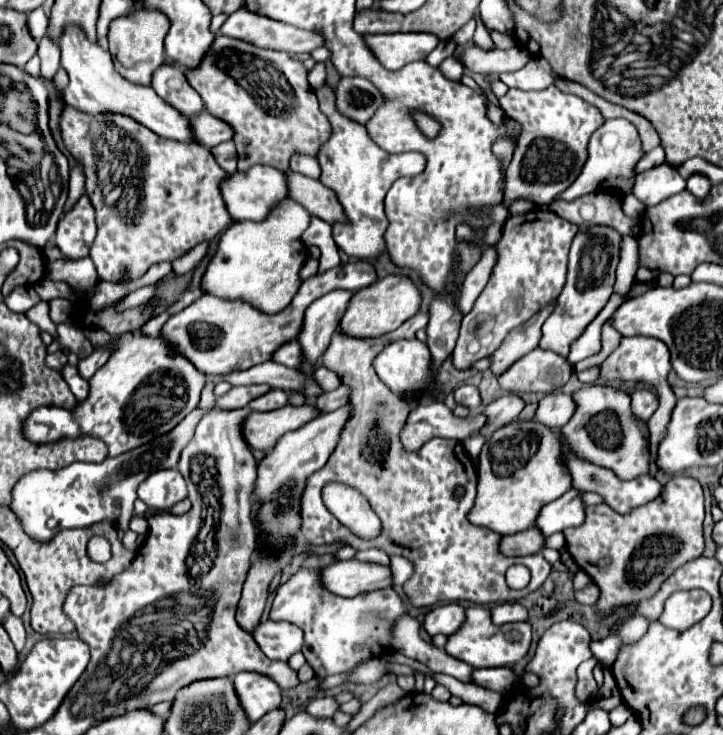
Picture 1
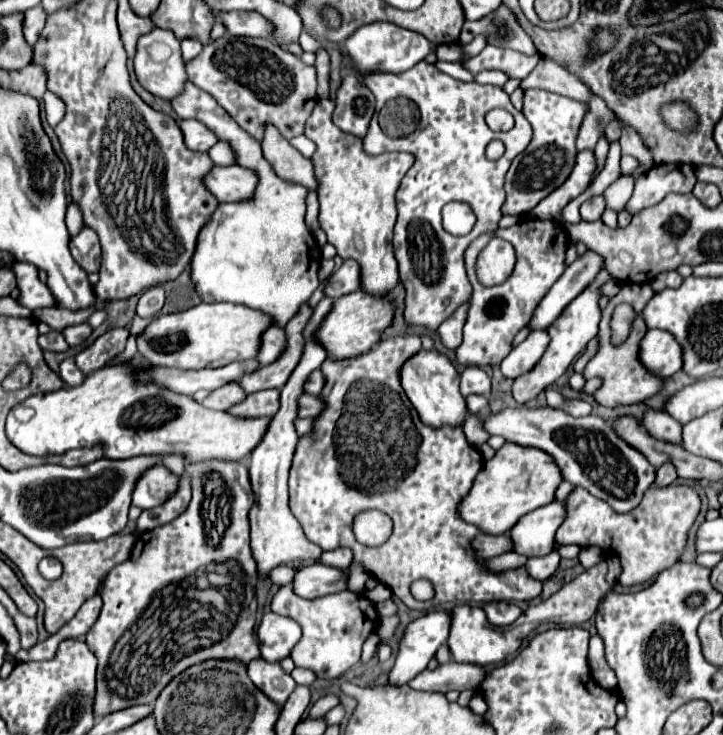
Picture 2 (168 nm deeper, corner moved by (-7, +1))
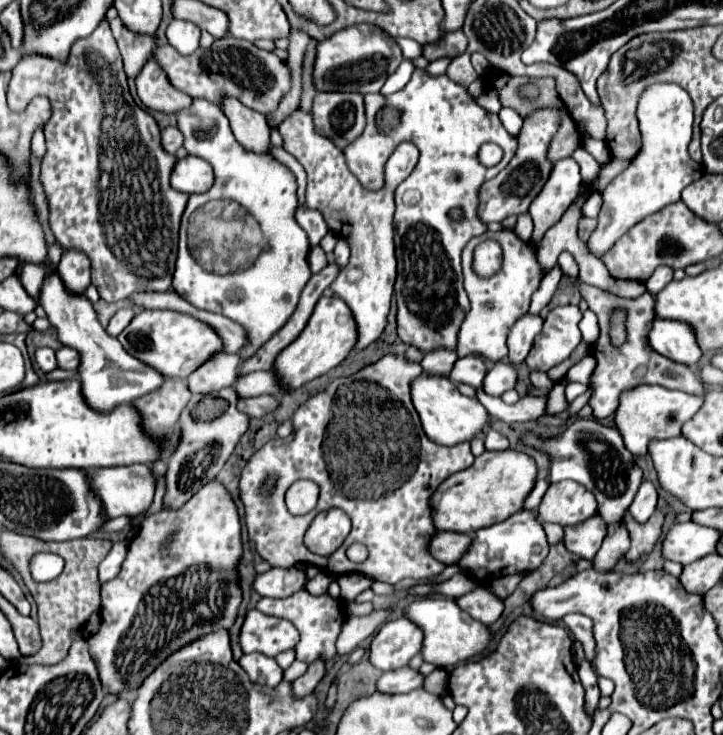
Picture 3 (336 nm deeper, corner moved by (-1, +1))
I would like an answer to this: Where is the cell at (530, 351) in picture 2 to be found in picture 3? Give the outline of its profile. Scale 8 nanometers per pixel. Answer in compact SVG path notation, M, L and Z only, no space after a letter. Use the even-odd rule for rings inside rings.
M530 313L514 323L508 335L508 363L510 365L520 365L528 357L534 337L540 335L542 331L542 323L544 321L540 315L530 315Z

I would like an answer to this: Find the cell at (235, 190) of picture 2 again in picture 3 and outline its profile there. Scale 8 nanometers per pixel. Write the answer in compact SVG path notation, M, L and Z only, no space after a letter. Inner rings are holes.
M200 157L178 159L178 165L172 173L172 187L184 193L206 193L214 185L212 167Z

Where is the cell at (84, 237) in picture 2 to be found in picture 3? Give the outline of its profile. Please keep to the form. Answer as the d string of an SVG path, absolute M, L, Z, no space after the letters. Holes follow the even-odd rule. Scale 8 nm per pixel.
M70 249L66 251L58 263L58 273L62 273L62 279L74 293L84 293L84 289L90 285L90 259L84 251Z

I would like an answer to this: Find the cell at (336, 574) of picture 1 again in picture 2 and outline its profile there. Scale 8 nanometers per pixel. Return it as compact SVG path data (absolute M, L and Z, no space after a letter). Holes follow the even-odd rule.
M314 563L300 567L292 577L292 589L296 595L306 599L316 599L328 593L346 591L346 577L340 573L340 569Z

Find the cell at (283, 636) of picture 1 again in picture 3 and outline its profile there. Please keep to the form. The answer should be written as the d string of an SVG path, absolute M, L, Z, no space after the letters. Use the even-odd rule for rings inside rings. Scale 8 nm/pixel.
M252 609L246 613L246 621L240 633L240 645L244 653L264 653L266 657L276 657L282 651L292 649L300 635L296 627L280 617L270 617Z

